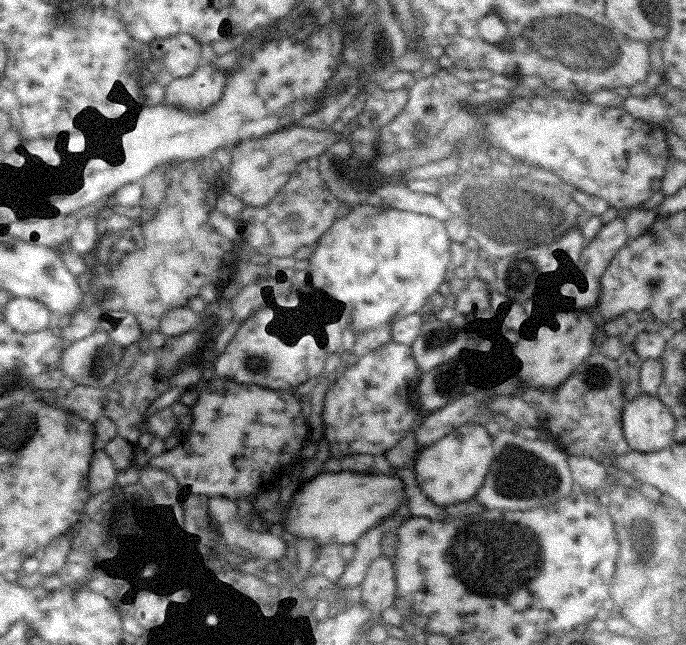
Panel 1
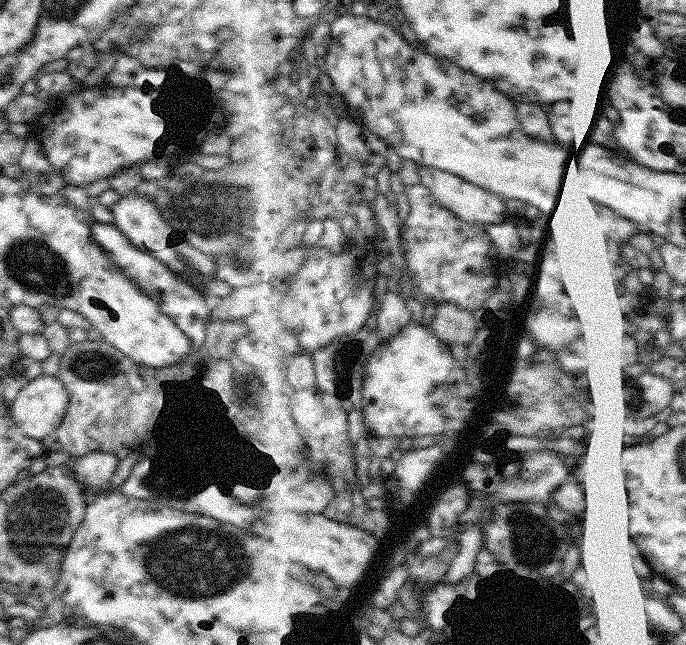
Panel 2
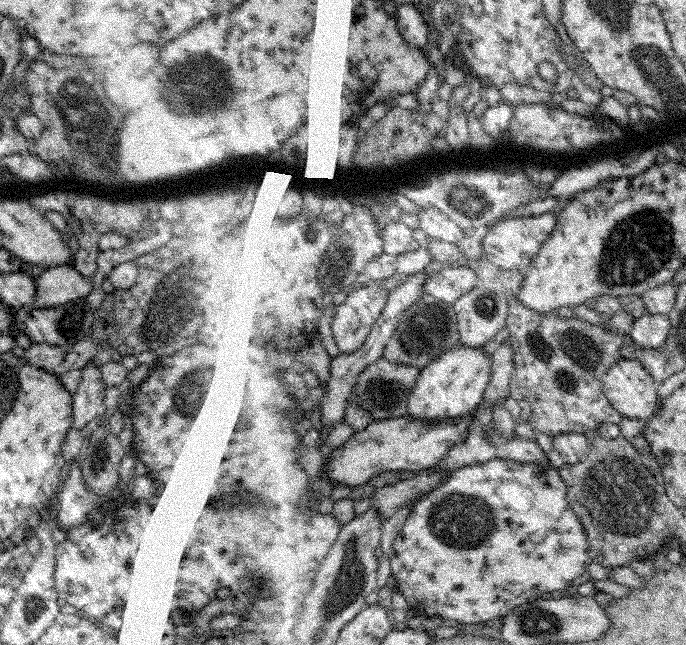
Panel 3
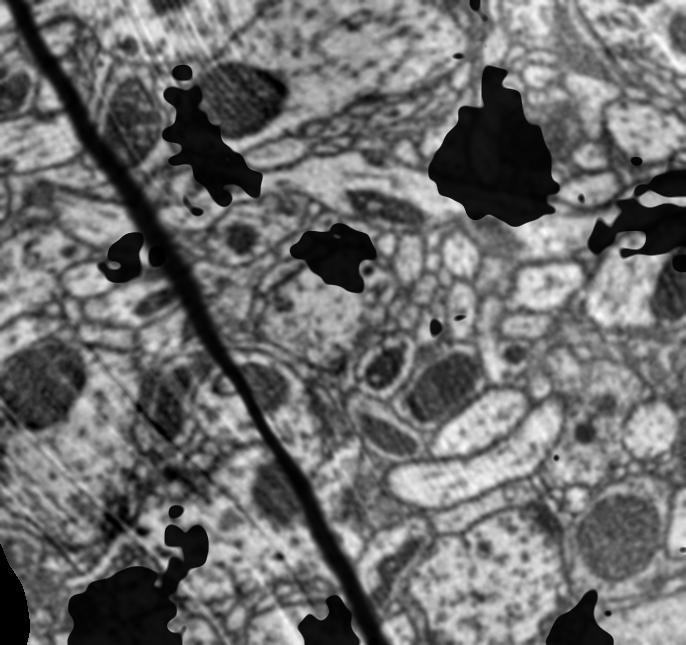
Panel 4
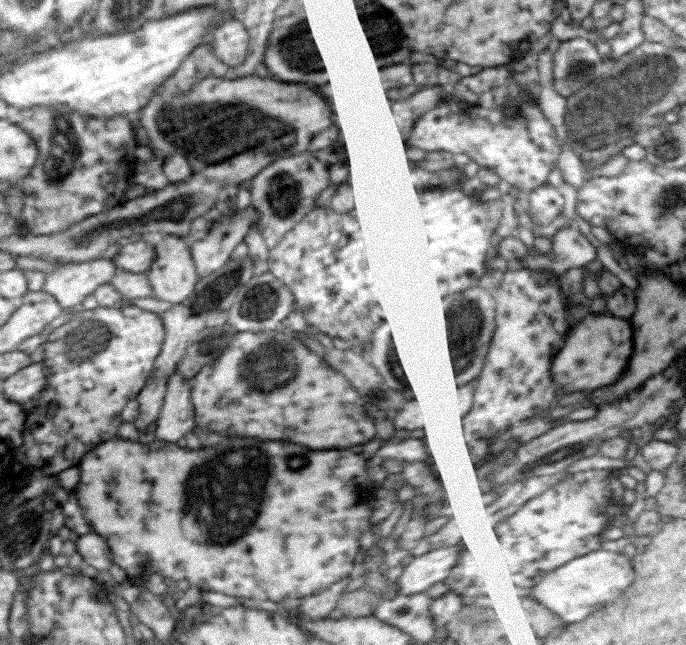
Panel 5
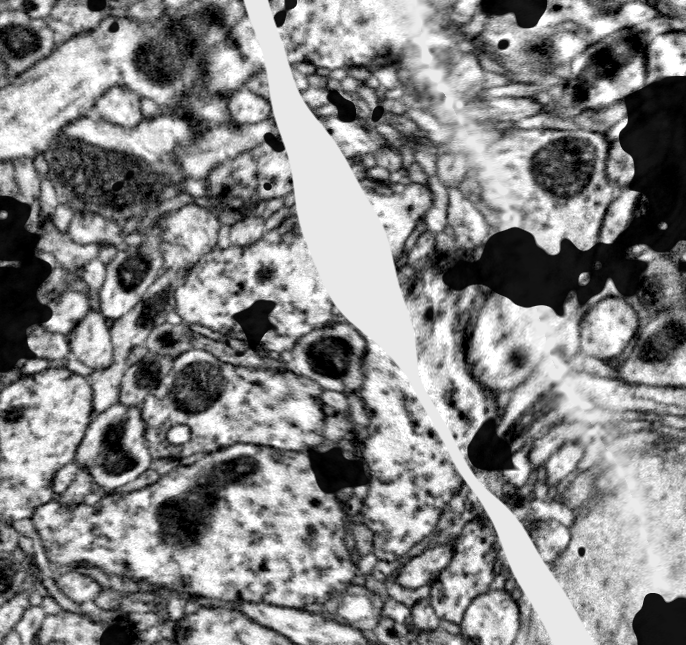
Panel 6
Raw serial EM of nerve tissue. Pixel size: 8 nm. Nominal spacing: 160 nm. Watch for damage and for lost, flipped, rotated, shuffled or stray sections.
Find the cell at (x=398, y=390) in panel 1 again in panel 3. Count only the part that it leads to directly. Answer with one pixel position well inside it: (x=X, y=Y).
(x=353, y=323)

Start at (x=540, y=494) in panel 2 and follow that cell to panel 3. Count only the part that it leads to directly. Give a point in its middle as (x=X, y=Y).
(x=88, y=399)

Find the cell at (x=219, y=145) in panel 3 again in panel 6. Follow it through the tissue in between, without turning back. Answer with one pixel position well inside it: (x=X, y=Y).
(x=336, y=14)

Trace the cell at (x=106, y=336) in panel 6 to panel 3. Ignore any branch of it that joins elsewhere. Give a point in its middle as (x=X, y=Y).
(x=19, y=226)

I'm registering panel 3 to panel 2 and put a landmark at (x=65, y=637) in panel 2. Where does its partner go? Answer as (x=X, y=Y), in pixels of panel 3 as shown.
(x=586, y=615)

